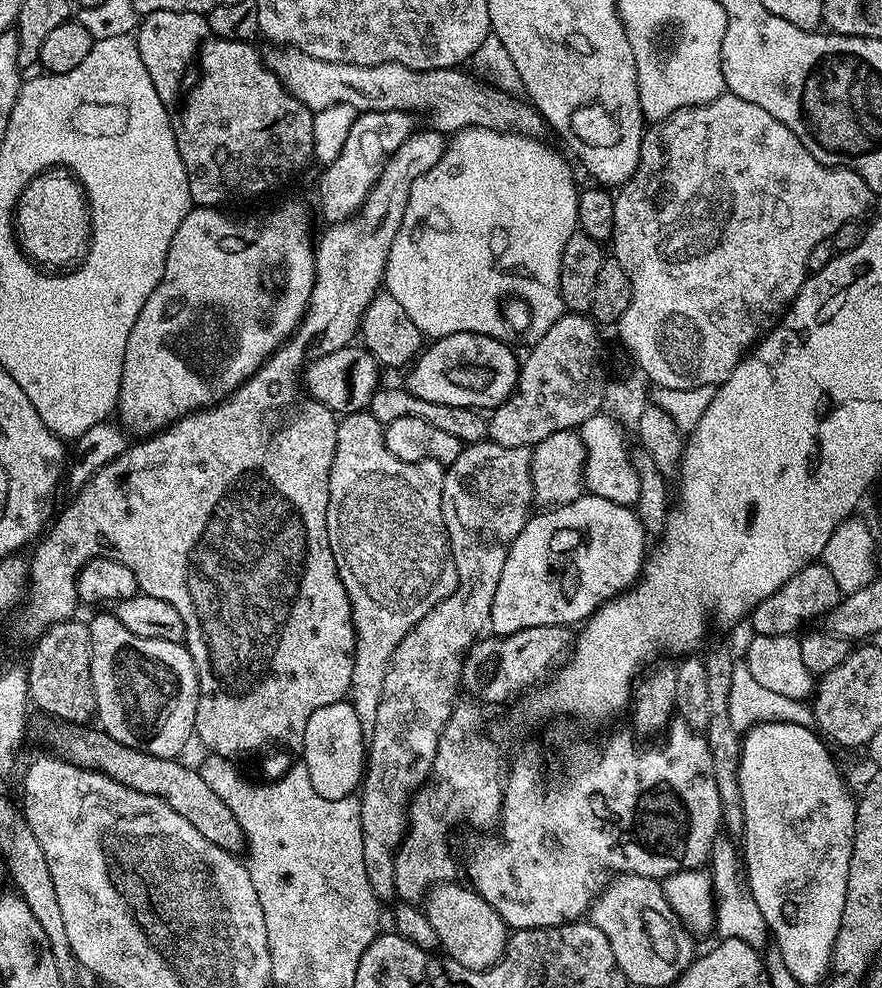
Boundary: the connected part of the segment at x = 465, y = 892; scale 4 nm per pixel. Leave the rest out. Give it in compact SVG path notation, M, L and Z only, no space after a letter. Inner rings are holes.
M460 882L435 885L428 889L422 901L422 911L430 926L434 926L434 934L438 934L443 955L466 966L466 970L484 972L504 956L510 929L490 902L471 887L463 888Z

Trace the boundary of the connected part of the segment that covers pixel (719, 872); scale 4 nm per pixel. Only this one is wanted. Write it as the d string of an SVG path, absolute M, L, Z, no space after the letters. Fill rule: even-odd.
M721 832L716 836L711 854L708 859L712 878L713 900L716 903L715 933L721 939L738 938L747 945L754 946L756 951L765 949L770 942L770 933L765 918L748 891L743 875L739 849L736 848L727 833ZM712 866L712 868L711 868Z

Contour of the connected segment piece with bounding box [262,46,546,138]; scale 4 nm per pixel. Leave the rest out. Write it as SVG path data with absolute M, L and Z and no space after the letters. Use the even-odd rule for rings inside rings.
M272 46L269 52L263 53L265 66L277 76L291 96L305 104L312 113L321 112L335 104L349 104L353 110L360 112L381 112L382 110L402 110L428 116L427 123L433 129L445 134L455 134L463 128L489 128L495 132L515 132L517 136L543 137L546 132L544 116L527 99L516 94L501 91L500 88L475 80L468 72L460 72L459 67L439 68L438 70L410 70L401 64L375 64L374 66L358 66L346 62L322 62L318 58L310 58L310 54L299 52L291 46Z

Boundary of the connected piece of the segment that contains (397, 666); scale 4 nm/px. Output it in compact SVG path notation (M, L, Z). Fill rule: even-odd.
M489 439L481 440L478 444L461 447L458 458L445 467L442 514L456 567L456 591L438 602L438 606L434 606L426 618L417 622L394 650L386 670L386 682L382 684L374 730L366 744L366 767L358 792L364 839L362 862L366 866L370 890L374 890L377 900L381 902L396 896L396 849L400 847L408 830L408 805L416 791L423 788L432 775L440 735L457 703L456 688L458 692L462 682L458 665L483 633L480 631L489 627L490 606L494 606L494 594L498 591L498 578L502 578L502 566L506 566L506 554L514 538L518 538L526 526L533 508L531 448L498 446Z

